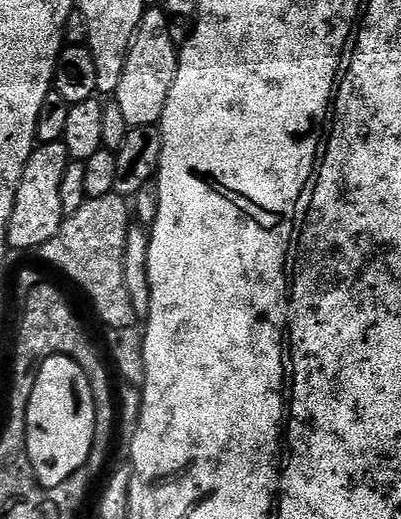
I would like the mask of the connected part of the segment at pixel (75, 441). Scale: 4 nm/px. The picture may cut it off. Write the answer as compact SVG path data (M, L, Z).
M47 357L39 365L33 384L30 410L30 449L38 475L47 485L63 481L75 466L87 461L94 447L95 409L93 391L85 372L69 357Z

